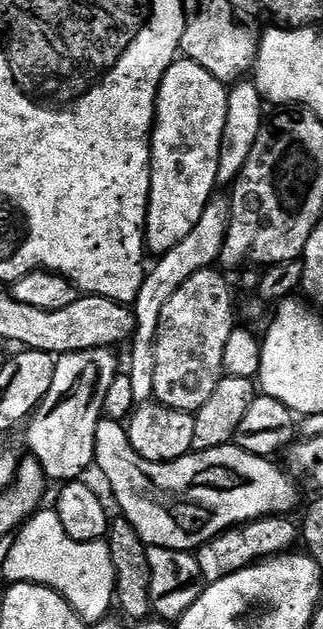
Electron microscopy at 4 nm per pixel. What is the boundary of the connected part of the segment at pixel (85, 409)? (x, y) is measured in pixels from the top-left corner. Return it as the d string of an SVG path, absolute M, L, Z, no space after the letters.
M95 348L85 352L67 352L59 357L54 370L54 383L46 398L36 407L27 421L30 455L42 466L45 477L52 480L72 480L64 488L64 500L54 504L54 511L74 542L104 540L109 532L105 507L89 487L80 484L80 475L95 458L95 430L104 416L104 399L110 382L121 371L117 353L111 348Z

